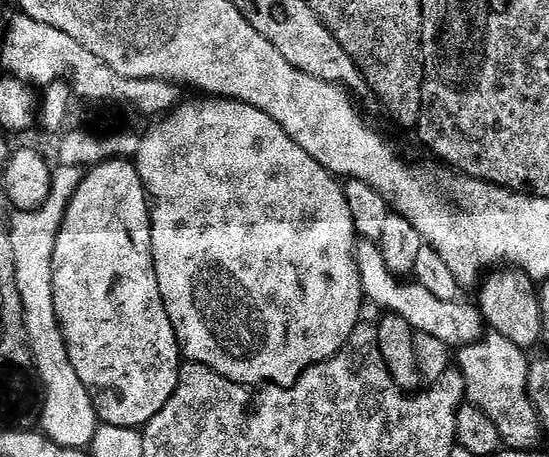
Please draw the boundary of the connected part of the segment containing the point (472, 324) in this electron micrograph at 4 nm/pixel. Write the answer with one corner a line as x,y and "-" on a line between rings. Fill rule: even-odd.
360,241
356,245
355,258
358,260
358,272
362,280
362,288
366,299
383,308
387,308
402,323
413,328
418,333
433,332
438,335
449,348
468,346
478,342
485,333
485,321
481,310
476,305
461,304
460,301
445,301
433,297
429,290
418,282
403,284
397,282
391,274
390,265
384,260
380,247
374,241
-
363,254
375,254
375,266
367,270
367,262
363,262

